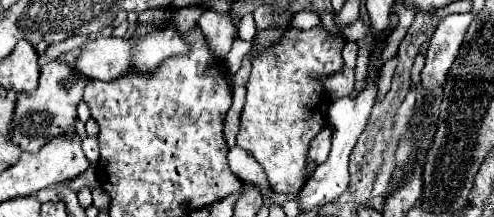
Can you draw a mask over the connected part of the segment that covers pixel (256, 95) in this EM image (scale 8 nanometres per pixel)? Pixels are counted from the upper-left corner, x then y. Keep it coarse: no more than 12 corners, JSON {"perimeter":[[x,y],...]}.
{"perimeter":[[343,34],[253,48],[237,146],[275,192],[307,182]]}

